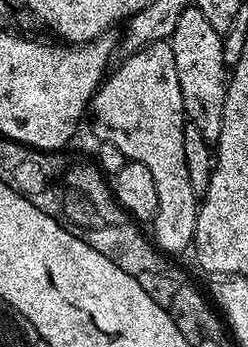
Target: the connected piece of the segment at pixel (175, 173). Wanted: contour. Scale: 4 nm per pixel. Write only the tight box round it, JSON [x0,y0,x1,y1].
[90,40,198,254]

